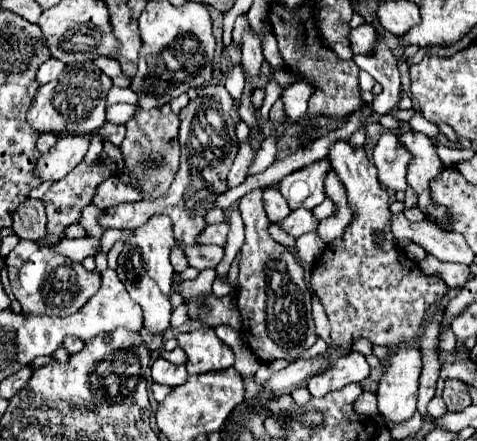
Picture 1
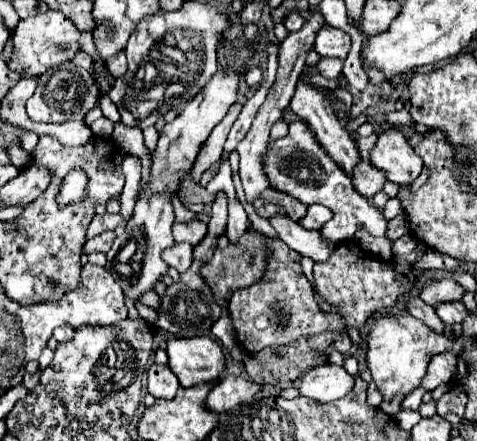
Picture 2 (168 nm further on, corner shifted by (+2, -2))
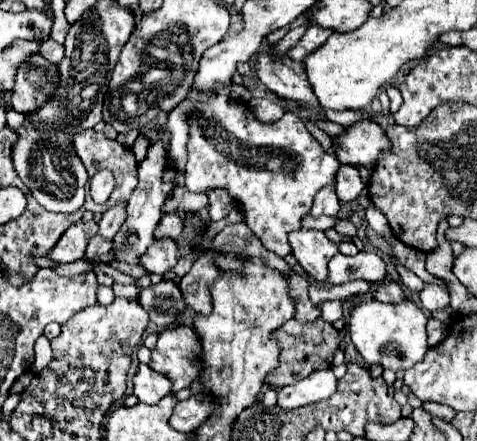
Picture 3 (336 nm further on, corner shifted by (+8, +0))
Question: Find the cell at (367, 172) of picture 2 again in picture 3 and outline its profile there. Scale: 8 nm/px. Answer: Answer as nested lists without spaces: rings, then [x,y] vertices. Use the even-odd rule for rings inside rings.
[[[340,166],[338,174],[336,174],[336,194],[338,194],[338,200],[342,204],[348,204],[348,202],[354,202],[360,192],[364,188],[364,182],[358,174],[358,170],[354,166]]]

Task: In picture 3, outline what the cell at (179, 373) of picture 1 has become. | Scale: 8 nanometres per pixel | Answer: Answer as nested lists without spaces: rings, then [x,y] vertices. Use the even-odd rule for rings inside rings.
[[[148,364],[138,366],[138,372],[132,382],[134,382],[134,396],[138,398],[138,402],[144,404],[156,404],[160,402],[160,398],[170,394],[168,378],[164,378],[164,374],[152,372]]]

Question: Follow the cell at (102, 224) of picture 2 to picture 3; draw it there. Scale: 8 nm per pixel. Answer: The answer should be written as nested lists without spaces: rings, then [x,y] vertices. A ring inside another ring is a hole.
[[[74,222],[60,238],[60,242],[52,248],[52,252],[48,254],[50,260],[54,262],[76,262],[80,258],[84,258],[86,246],[88,246],[88,238],[94,236],[98,232],[98,224],[92,222]]]

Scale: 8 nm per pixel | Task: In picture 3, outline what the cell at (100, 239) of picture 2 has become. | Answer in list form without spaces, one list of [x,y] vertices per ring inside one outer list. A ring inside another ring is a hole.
[[[116,202],[112,208],[108,208],[102,214],[102,220],[98,222],[98,226],[104,238],[114,238],[116,230],[120,230],[120,226],[124,224],[124,210],[126,210],[126,202]]]

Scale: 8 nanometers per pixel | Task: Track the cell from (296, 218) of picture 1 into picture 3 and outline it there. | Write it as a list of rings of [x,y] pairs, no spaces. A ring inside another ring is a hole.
[[[328,184],[324,186],[316,198],[314,198],[314,206],[310,210],[312,216],[336,216],[338,210],[340,210],[340,204],[338,204],[338,198],[336,198],[336,184]]]

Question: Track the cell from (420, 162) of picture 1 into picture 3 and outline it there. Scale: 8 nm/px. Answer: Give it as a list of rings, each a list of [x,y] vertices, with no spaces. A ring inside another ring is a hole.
[[[360,120],[344,130],[344,134],[332,138],[332,148],[340,164],[364,166],[372,170],[380,152],[390,148],[388,136],[372,120]]]

